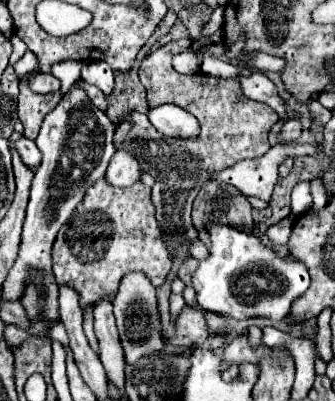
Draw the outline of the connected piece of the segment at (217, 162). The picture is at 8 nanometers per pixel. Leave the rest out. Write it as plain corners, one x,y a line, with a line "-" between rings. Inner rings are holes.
182,38
178,42
168,42
148,54
140,68
140,80
146,88
146,100
150,108
156,108
160,104
176,104
190,114
194,114
200,122
200,136
196,140
174,140
174,138
162,138
158,130
148,122
146,114
140,112
128,112
120,118
114,132
114,146
116,150
130,150
134,158
138,160
140,168
154,176
156,184
152,188
152,204
156,208
156,220
162,230
162,240
174,254
172,268
164,284
158,288
158,308
162,314
162,332
170,338
174,334
174,328
170,326
170,316
166,312
168,298
170,298
170,284
178,276
178,268
184,264
186,258
190,258
188,246
198,242
198,230
192,226
190,212
192,202
202,188
202,184
216,172
234,166
240,160
246,158
260,158
270,150
268,144
268,132
278,122
278,114
266,106
264,102
256,102
244,96
238,80
234,78
214,78
204,72
196,72
192,76
180,74
172,68
172,56
176,52
188,50
192,44
190,38

